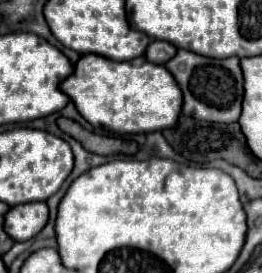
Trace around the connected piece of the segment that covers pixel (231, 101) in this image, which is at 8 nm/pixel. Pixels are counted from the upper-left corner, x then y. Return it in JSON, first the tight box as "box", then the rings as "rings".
{"box":[166,49,244,123],"rings":[[[180,49],[170,63],[166,63],[166,69],[174,75],[178,81],[182,93],[184,93],[184,105],[182,115],[194,117],[198,121],[208,123],[234,123],[240,117],[242,111],[242,95],[244,95],[244,79],[240,69],[240,59],[210,59],[202,55],[194,55],[192,51]]]}

